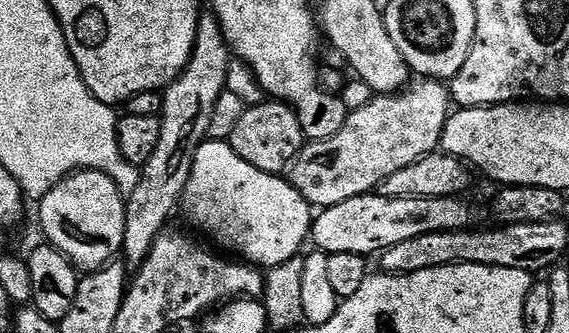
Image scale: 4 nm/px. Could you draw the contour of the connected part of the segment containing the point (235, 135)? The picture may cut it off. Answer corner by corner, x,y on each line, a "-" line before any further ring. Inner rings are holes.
264,99
261,105
249,104
245,108
238,123
234,123
227,142
234,151
238,151
238,155
242,155
242,159
246,159
246,163
250,163
250,167
280,175
304,149
306,138
302,123
298,123
298,115
291,105
275,99

